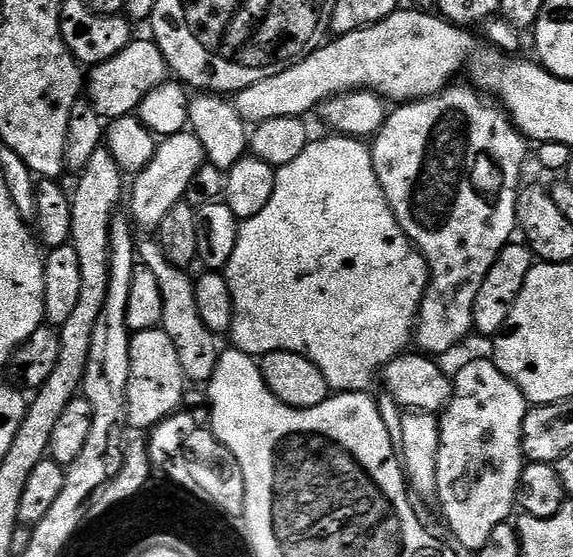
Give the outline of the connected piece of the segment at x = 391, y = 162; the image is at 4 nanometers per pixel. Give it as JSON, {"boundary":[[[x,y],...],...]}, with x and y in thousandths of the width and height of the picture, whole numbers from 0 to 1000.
{"boundary":[[[787,151],[750,176],[731,176],[728,183],[705,183],[693,194],[682,196],[674,206],[674,221],[649,248],[653,300],[663,338],[684,373],[698,409],[714,424],[716,436],[736,454],[743,478],[750,483],[750,510],[743,515],[743,528],[736,535],[736,551],[729,557],[729,576],[719,609],[721,619],[745,639],[766,639],[764,636],[778,636],[784,628],[796,627],[827,592],[831,524],[838,524],[838,510],[845,510],[845,496],[852,496],[859,474],[866,474],[866,460],[873,460],[880,443],[892,440],[895,427],[890,425],[901,420],[904,404],[901,366],[904,364],[908,329],[913,325],[913,321],[909,323],[911,296],[918,291],[918,262],[921,264],[921,250],[897,228],[888,205],[857,171],[836,165],[820,151],[799,153]]]}

